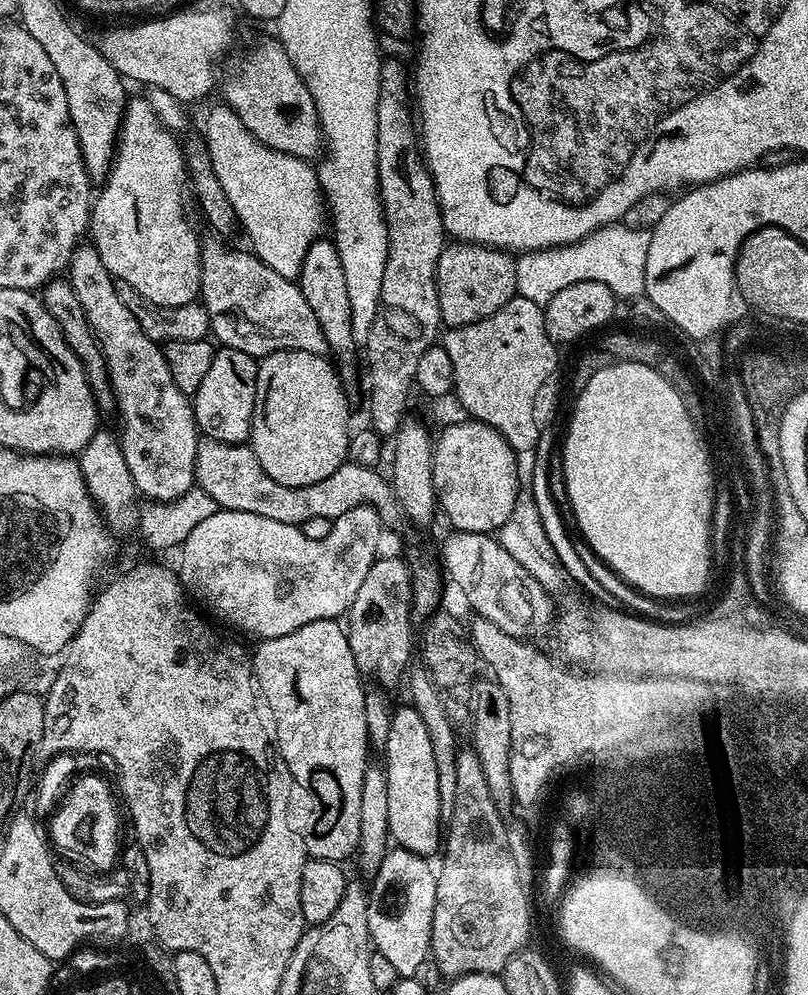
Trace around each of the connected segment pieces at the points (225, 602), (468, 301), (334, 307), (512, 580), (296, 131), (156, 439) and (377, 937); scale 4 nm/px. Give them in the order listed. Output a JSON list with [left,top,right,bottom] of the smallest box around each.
[[178,504,384,639],[436,242,516,328],[298,238,358,382],[442,531,556,639],[222,38,325,162],[66,242,202,502],[368,846,436,977]]

